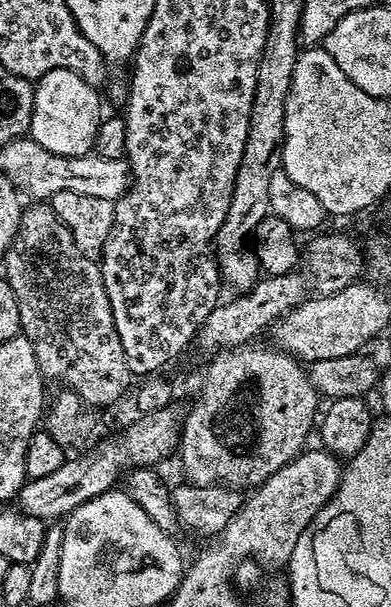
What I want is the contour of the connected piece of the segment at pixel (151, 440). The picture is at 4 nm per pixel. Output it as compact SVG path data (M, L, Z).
M170 408L160 410L154 414L142 414L134 417L134 422L122 434L111 435L106 442L99 443L94 450L89 450L86 454L79 455L78 458L73 458L73 456L66 457L65 463L56 472L50 472L48 476L39 476L26 481L19 495L19 503L21 502L21 506L19 505L20 513L30 514L42 520L64 519L75 508L87 504L95 496L99 496L103 492L114 489L116 482L113 481L120 476L121 472L123 474L134 468L156 467L158 465L156 462L163 461L172 450L174 453L178 449L183 418L180 413L177 415L175 411L176 409Z

